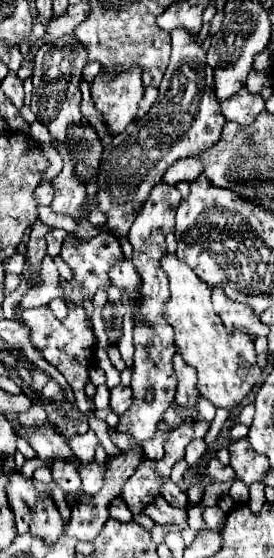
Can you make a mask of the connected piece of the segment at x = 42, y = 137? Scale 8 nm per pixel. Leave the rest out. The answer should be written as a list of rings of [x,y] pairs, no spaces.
[[[35,121],[35,123],[31,125],[29,135],[31,135],[37,143],[47,143],[47,145],[53,145],[53,147],[55,147],[55,141],[51,141],[51,133],[47,133],[47,127],[45,127],[43,123],[39,123],[39,121]]]

